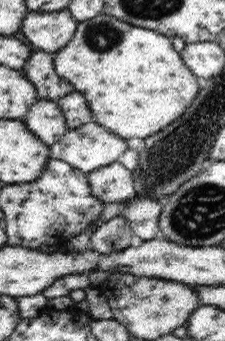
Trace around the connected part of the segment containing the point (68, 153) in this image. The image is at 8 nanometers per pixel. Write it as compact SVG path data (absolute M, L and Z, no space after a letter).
M91 122L66 134L49 147L50 156L80 169L85 175L115 163L126 152L126 140Z

